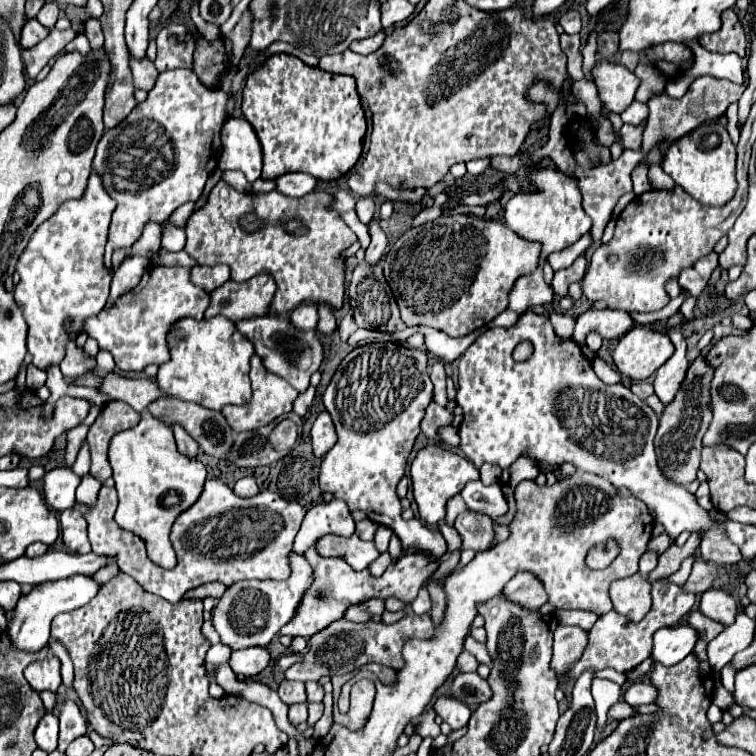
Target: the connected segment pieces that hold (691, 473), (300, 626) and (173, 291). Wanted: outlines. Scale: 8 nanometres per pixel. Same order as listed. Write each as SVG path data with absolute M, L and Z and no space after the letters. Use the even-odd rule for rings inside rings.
M699 356L687 370L687 376L675 396L675 400L665 406L661 418L659 418L659 432L655 438L659 462L663 466L663 472L669 474L671 480L677 484L689 484L695 480L695 474L699 470L701 462L701 438L711 422L711 406L709 406L709 390L713 380L713 366L707 364L705 356ZM687 400L689 400L689 412L687 412Z
M311 546L305 554L305 558L309 560L309 564L313 566L315 572L315 582L311 586L311 590L305 594L305 610L297 612L297 616L289 622L289 626L285 626L281 630L281 634L289 634L289 636L313 636L317 632L321 632L323 628L327 628L331 622L343 618L343 612L351 606L351 604L361 604L369 598L381 598L387 600L391 596L403 600L405 604L411 604L417 598L417 592L421 590L421 586L427 582L427 578L433 574L435 564L439 558L435 556L419 556L419 554L407 554L403 556L397 564L391 564L385 574L381 578L373 578L367 570L363 572L355 572L353 568L349 568L349 564L341 558L321 558L315 552L315 546Z
M159 264L159 266L149 268L147 274L143 274L141 282L133 290L119 296L109 310L101 310L101 314L97 314L93 318L87 318L85 326L81 326L81 330L77 334L85 332L93 340L97 340L101 350L107 350L107 352L113 354L119 370L123 370L123 372L143 372L145 366L149 366L149 364L159 366L159 364L169 362L167 334L173 328L173 322L179 322L181 318L201 320L207 306L209 306L209 292L201 290L199 286L193 286L193 282L189 280L189 268Z

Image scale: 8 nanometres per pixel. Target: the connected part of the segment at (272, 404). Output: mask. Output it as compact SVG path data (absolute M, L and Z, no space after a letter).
M253 356L253 360L251 360L251 374L249 376L251 376L251 384L253 384L253 400L245 406L225 406L223 408L223 416L227 418L227 422L236 432L257 430L276 418L291 412L293 402L299 396L299 392L291 384L285 384L283 378L269 374L263 368L261 358L257 358L257 356Z

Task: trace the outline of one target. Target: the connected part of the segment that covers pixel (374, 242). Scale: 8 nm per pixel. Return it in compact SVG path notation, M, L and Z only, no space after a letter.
M375 218L369 222L369 234L371 234L371 244L367 248L365 262L367 260L377 262L377 260L381 260L381 256L383 256L383 252L387 248L387 236L385 236L385 232L381 230L381 226L379 226L379 222Z

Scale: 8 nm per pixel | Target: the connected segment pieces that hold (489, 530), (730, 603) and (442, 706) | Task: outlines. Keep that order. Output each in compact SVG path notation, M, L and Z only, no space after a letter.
M465 510L459 514L453 528L459 532L463 548L471 548L475 552L483 552L493 544L493 524L487 514Z
M711 588L711 590L707 590L707 592L701 594L699 610L701 610L705 616L709 616L709 618L713 618L713 620L717 620L717 622L729 626L729 624L735 622L737 602L735 602L735 598L733 598L731 594L727 594L725 590Z
M439 696L439 700L435 702L435 710L443 718L443 722L451 724L453 730L463 728L471 718L471 710L461 700L451 696Z

